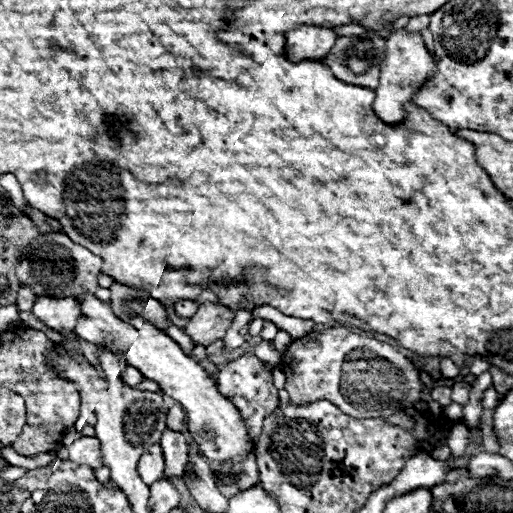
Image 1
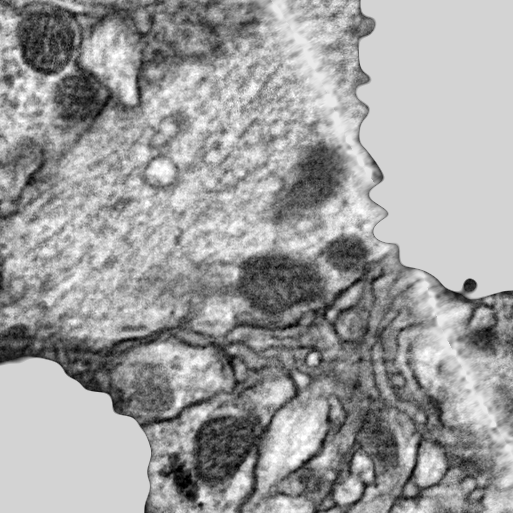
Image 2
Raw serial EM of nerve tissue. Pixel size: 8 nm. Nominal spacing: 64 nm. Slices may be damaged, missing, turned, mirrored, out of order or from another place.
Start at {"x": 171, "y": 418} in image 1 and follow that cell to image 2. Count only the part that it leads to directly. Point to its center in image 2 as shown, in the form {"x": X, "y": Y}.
{"x": 337, "y": 417}

